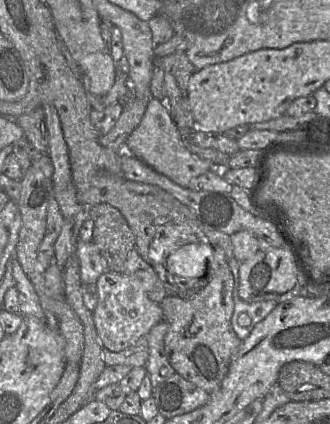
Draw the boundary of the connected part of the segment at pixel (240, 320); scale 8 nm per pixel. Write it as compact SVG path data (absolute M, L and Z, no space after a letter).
M235 257L229 258L228 264L234 277L234 312L231 324L236 335L243 341L251 333L254 326L262 321L276 306L274 300L263 300L258 302L246 302L238 295L239 266Z

